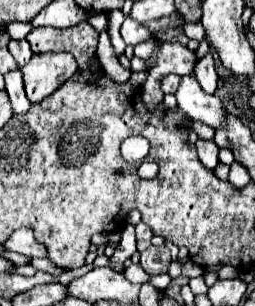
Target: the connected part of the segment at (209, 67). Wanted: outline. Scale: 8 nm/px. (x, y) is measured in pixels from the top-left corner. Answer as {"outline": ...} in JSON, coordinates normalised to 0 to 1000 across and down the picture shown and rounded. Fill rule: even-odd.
{"outline":[[[816,163],[816,176],[769,209],[761,248],[776,255],[776,268],[792,275],[800,301],[839,301],[855,281],[855,242],[839,229],[839,190],[831,186],[831,163]]]}

